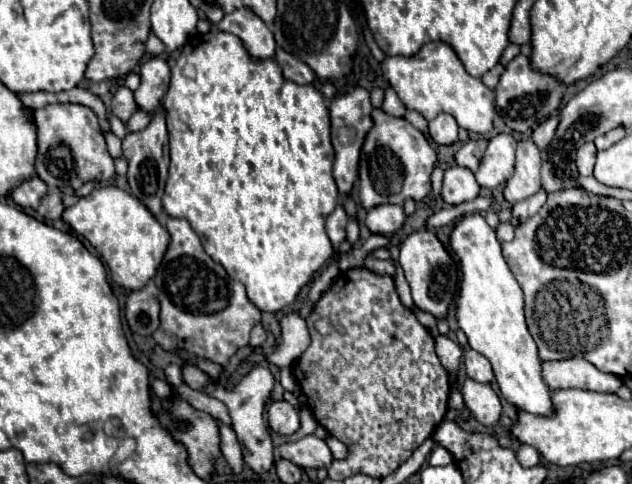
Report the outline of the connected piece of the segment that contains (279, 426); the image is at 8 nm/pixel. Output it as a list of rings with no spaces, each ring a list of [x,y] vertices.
[[[271,401],[267,409],[267,423],[277,435],[293,435],[299,429],[299,413],[287,401]]]

